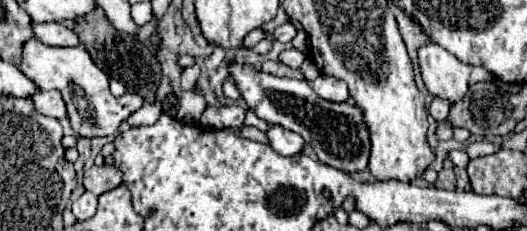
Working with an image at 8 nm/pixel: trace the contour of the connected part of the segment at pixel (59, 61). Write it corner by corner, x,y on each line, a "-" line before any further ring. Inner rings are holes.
31,39
23,45
23,61
19,69
39,87
39,89
57,89
63,95
67,105
67,117
73,131
79,137
107,137
115,135
119,125
135,113
141,105
141,97
133,97
133,93
125,93
123,97
113,97
109,91
109,77
93,63
89,53
77,47
47,47
37,39

